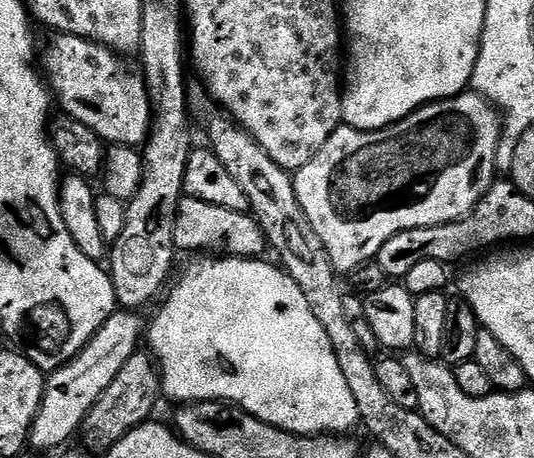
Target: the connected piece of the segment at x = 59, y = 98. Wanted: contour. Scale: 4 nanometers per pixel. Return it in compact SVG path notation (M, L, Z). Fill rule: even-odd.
M55 33L53 37L46 51L41 51L40 66L51 95L57 105L62 105L61 113L71 114L80 124L88 124L110 146L141 147L150 135L152 121L145 78L137 69L130 70L123 55L99 42L75 34Z

